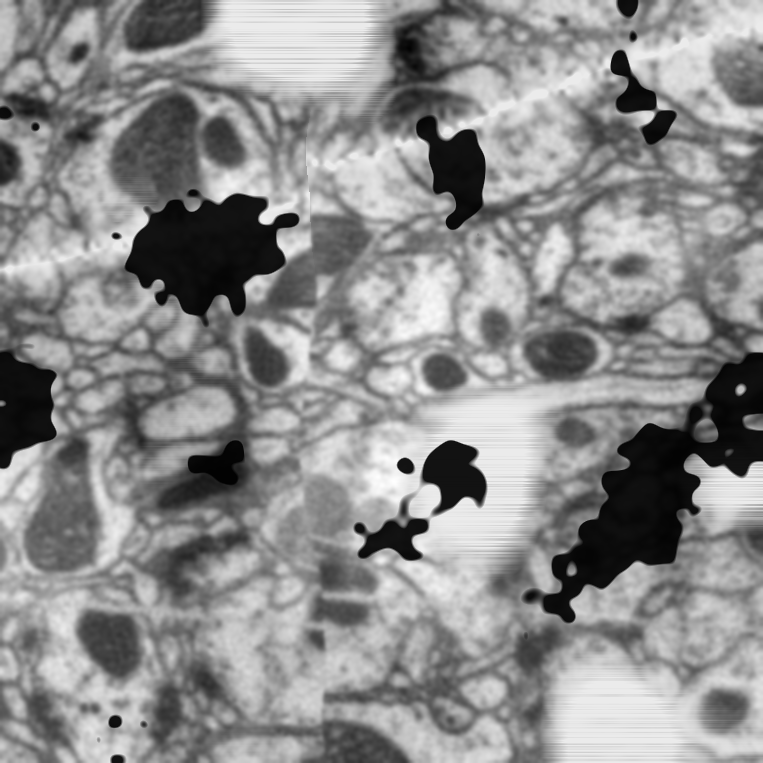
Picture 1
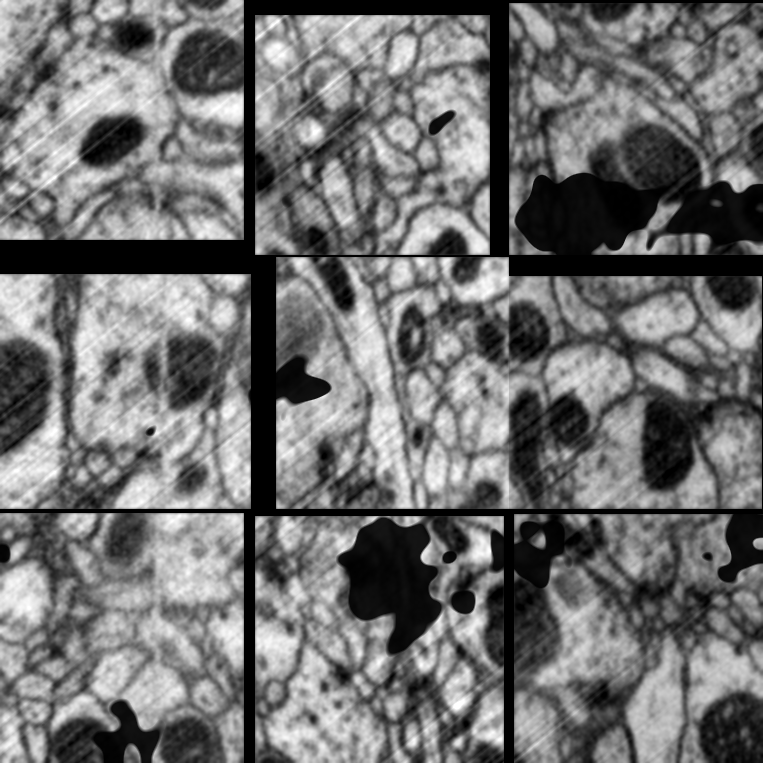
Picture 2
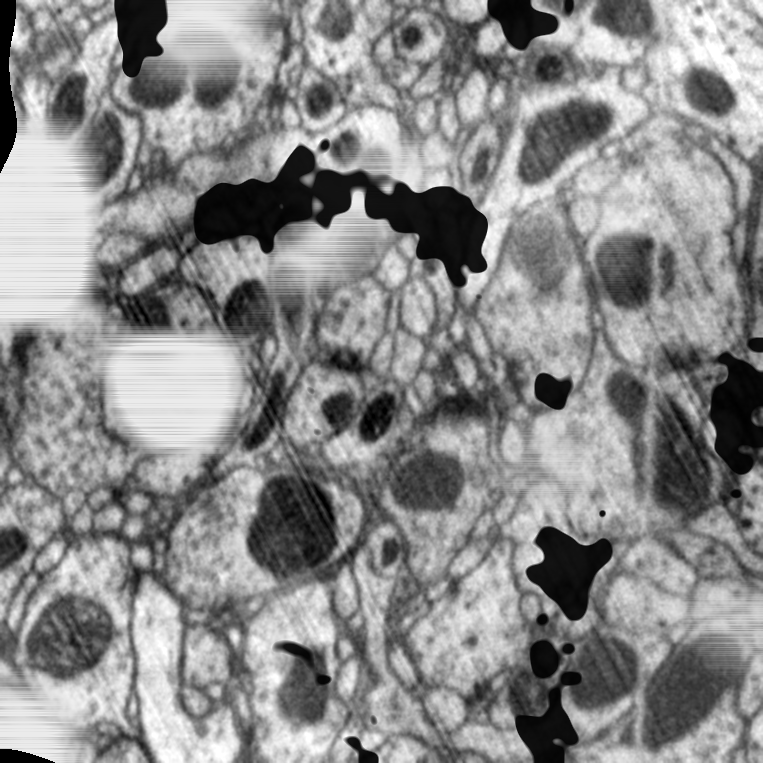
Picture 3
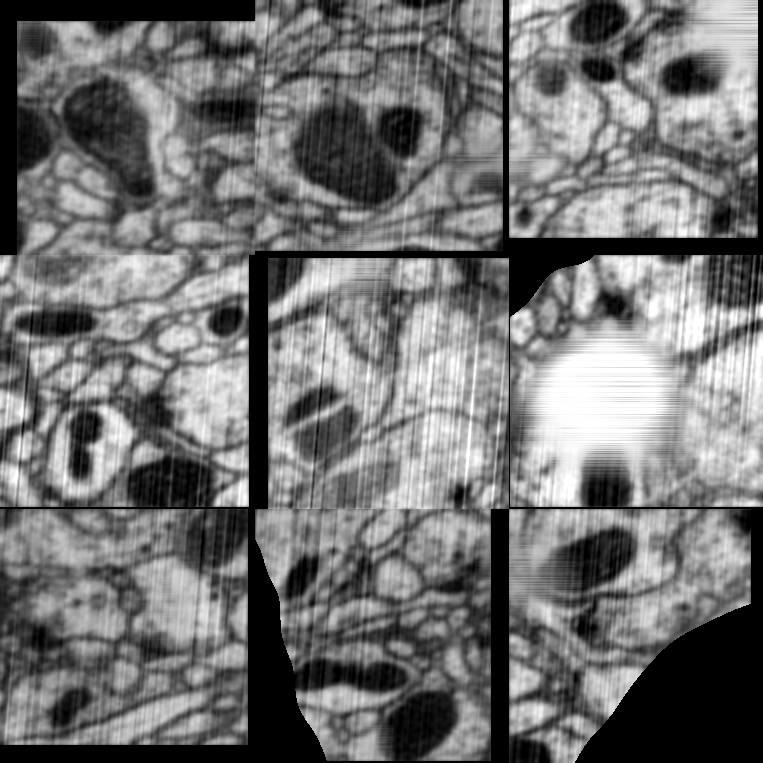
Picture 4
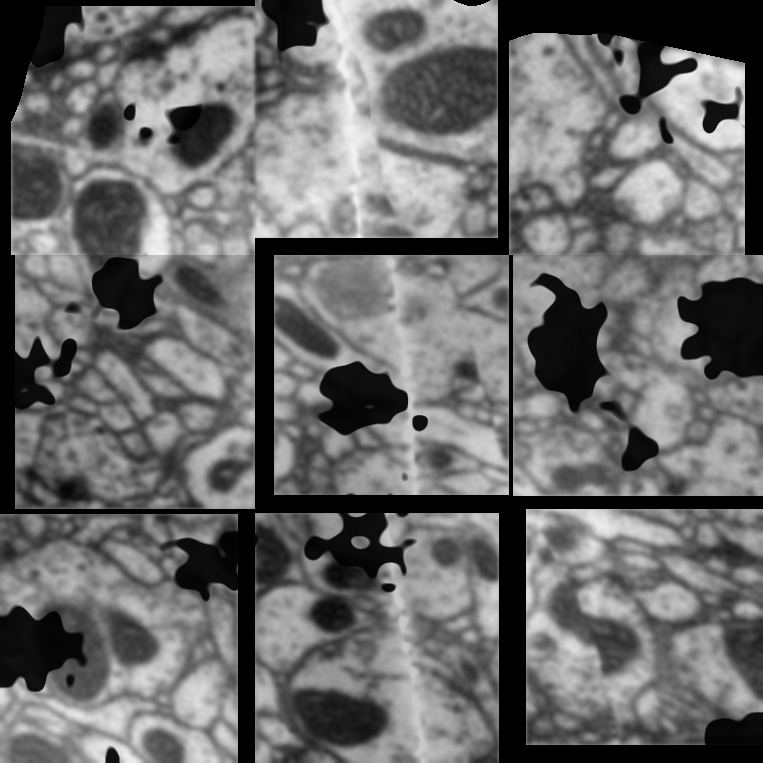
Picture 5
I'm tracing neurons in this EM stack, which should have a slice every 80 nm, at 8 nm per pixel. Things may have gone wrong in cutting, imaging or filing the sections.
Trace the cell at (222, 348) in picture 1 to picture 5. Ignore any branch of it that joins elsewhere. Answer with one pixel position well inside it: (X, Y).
(199, 417)

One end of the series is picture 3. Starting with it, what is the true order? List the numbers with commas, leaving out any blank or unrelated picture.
3, 2, 5, 4, 1

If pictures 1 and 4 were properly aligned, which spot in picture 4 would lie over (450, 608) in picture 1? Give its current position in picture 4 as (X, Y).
(414, 360)

